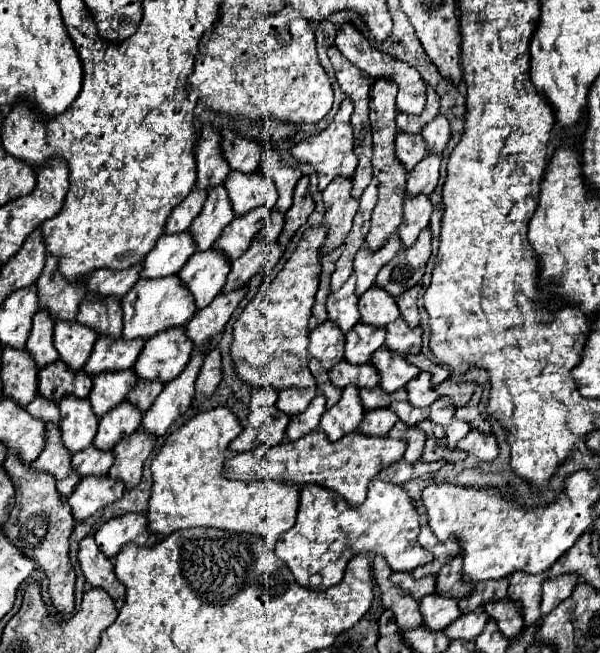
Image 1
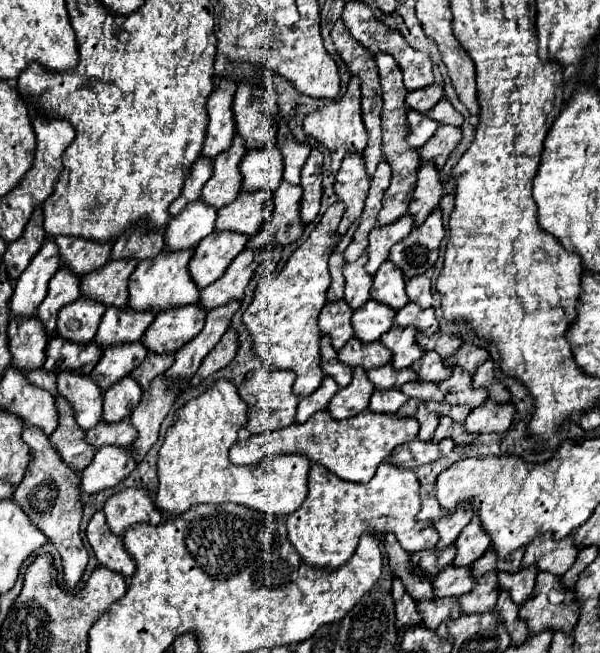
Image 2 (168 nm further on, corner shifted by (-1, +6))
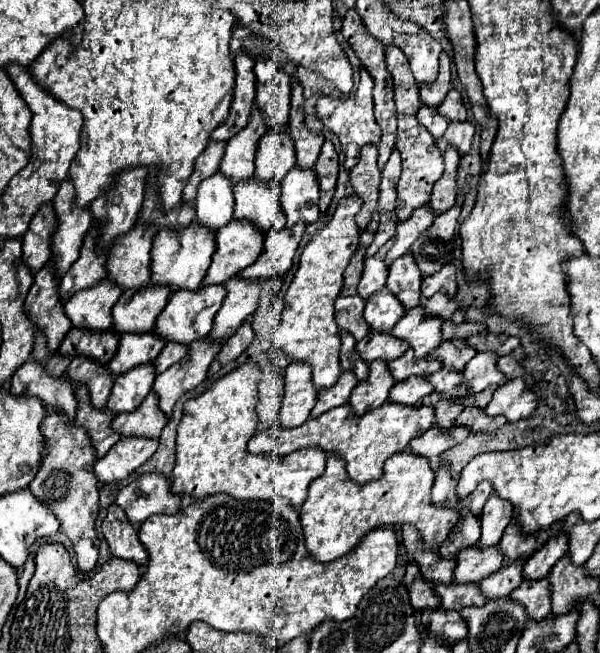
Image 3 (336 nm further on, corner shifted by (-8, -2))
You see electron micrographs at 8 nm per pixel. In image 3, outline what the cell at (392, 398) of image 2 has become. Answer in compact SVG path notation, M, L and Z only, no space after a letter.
M412 375L412 379L404 379L404 383L396 383L390 389L388 401L402 405L416 405L424 395L430 395L432 387L428 387L428 379L420 379L420 375Z

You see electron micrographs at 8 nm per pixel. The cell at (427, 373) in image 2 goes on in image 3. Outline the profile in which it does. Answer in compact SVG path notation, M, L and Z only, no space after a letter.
M450 339L450 341L444 341L442 345L438 345L436 349L430 351L430 359L434 357L440 357L442 363L446 367L454 367L458 371L462 371L466 367L466 363L476 355L476 351L472 351L472 345L468 345L464 339Z

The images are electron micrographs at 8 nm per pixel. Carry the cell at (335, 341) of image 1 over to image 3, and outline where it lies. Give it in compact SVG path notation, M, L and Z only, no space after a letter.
M360 295L352 297L338 297L336 299L336 323L340 329L346 329L354 335L356 341L360 341L368 333L368 323L364 321L364 299Z

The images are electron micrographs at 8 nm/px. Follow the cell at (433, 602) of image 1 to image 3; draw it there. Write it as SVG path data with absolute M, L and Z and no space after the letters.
M472 545L458 553L458 565L454 571L454 583L476 583L484 577L496 573L502 563L504 555L500 555L500 547L478 547Z

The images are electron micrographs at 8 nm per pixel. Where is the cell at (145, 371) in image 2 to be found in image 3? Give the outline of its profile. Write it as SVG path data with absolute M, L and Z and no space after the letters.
M166 343L164 351L160 351L160 355L156 357L156 373L166 371L170 365L178 363L180 359L184 359L188 355L188 347L180 347L180 343Z

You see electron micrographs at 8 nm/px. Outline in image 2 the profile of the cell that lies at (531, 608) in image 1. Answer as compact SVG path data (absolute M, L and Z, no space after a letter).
M545 533L543 537L537 537L527 545L521 567L535 565L537 571L563 575L575 563L575 557L579 553L579 549L575 549L571 543L573 543L571 537L553 541L551 533Z

